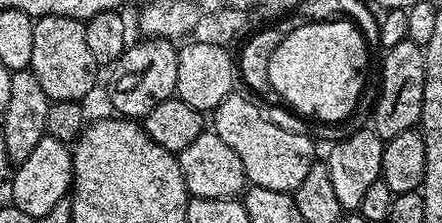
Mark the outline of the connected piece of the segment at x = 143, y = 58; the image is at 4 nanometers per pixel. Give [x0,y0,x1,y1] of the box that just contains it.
[107,39,179,119]

